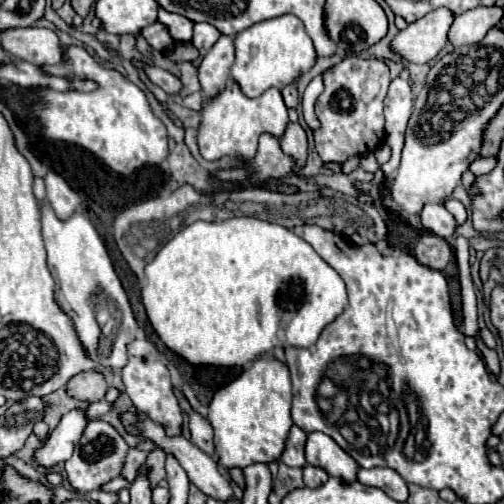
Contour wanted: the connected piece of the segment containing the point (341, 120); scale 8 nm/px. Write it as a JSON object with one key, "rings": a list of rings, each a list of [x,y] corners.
{"rings":[[[349,55],[325,71],[325,91],[315,103],[315,115],[321,129],[313,131],[315,149],[323,161],[345,163],[351,157],[375,151],[375,147],[385,139],[383,99],[389,83],[389,69],[381,59]]]}

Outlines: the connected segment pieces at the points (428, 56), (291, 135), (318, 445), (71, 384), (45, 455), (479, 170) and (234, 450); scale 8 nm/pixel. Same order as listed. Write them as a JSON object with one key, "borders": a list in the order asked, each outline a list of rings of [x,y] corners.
{"borders":[[[[445,7],[431,11],[417,23],[411,23],[407,29],[399,31],[391,41],[391,49],[401,55],[401,59],[413,63],[429,63],[447,45],[447,31],[451,23],[453,15],[449,15]]],[[[289,123],[283,139],[281,149],[285,155],[289,155],[297,169],[303,169],[307,163],[307,137],[299,123]]],[[[309,433],[305,457],[309,465],[321,467],[329,477],[339,477],[345,485],[357,481],[359,465],[353,457],[349,457],[329,435],[325,433]]],[[[85,371],[75,375],[73,379],[67,381],[65,391],[69,397],[75,397],[79,401],[101,401],[107,391],[107,381],[103,375],[97,375],[97,371]]],[[[73,409],[65,413],[59,421],[59,425],[49,433],[47,441],[39,449],[33,451],[33,459],[39,467],[51,469],[57,463],[63,463],[71,457],[73,447],[81,439],[81,433],[85,429],[85,411],[83,409]]],[[[489,157],[489,159],[475,159],[475,161],[471,163],[471,171],[473,171],[477,177],[479,177],[479,175],[485,175],[485,173],[489,173],[489,171],[495,169],[495,163],[497,163],[495,157]]],[[[263,355],[259,357],[251,369],[243,371],[235,381],[231,381],[229,385],[221,387],[215,395],[213,401],[209,403],[209,415],[207,415],[209,423],[215,429],[215,457],[217,463],[223,469],[245,469],[253,463],[273,463],[279,461],[281,453],[285,451],[285,441],[289,437],[289,429],[293,427],[293,419],[291,419],[291,377],[289,377],[289,369],[279,363],[277,359]]]]}

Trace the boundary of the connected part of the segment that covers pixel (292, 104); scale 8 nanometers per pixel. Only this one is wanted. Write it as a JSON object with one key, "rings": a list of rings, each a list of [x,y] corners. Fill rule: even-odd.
{"rings":[[[291,83],[289,87],[283,87],[281,89],[281,95],[283,95],[283,101],[287,105],[287,109],[295,109],[297,103],[299,103],[299,95],[297,95],[297,87],[295,83]]]}

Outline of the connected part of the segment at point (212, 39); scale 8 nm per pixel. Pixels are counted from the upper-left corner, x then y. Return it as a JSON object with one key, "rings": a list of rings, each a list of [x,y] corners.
{"rings":[[[195,23],[191,45],[197,47],[199,51],[201,49],[207,51],[209,47],[213,47],[213,43],[217,43],[219,37],[221,37],[221,33],[215,27],[209,27],[209,23]]]}

